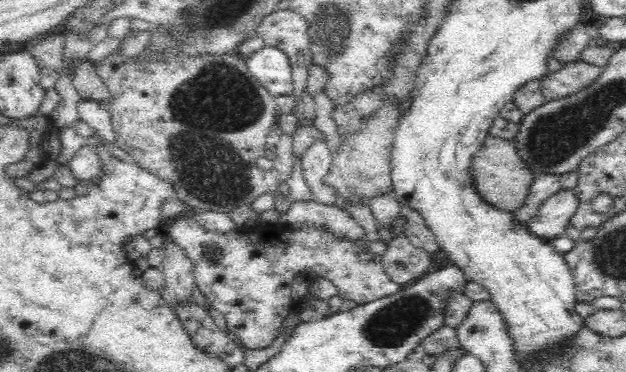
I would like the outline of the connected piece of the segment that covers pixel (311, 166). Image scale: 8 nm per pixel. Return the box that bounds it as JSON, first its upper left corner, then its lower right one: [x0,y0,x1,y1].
[301,137,336,206]

